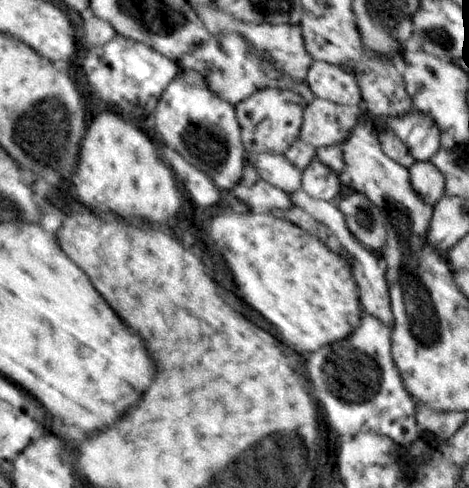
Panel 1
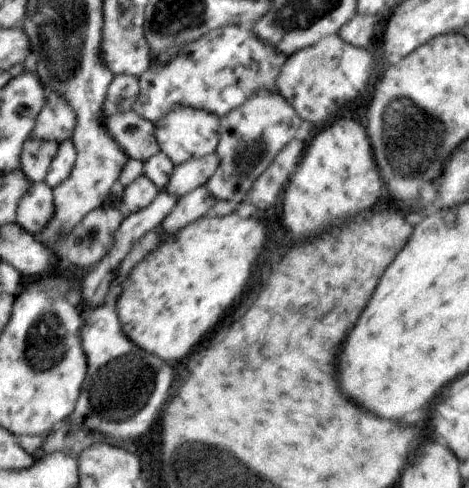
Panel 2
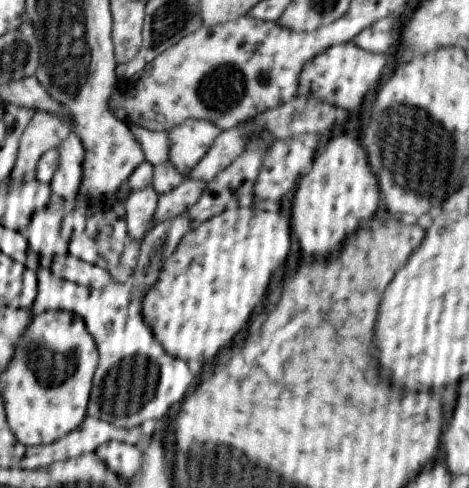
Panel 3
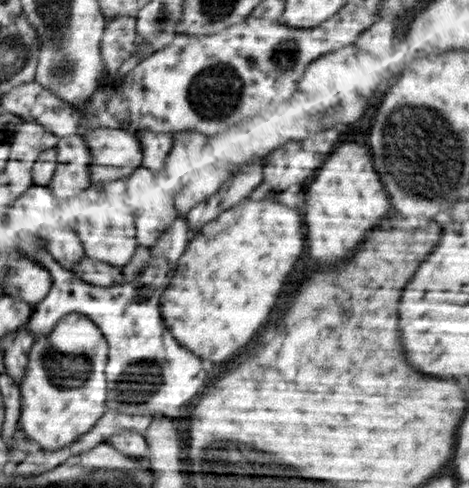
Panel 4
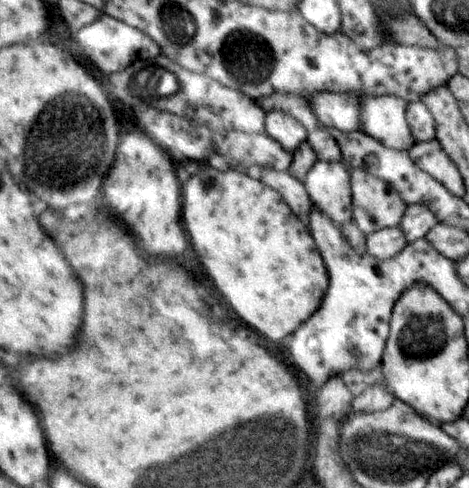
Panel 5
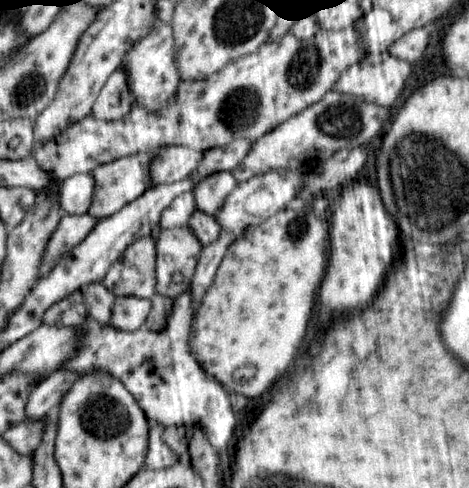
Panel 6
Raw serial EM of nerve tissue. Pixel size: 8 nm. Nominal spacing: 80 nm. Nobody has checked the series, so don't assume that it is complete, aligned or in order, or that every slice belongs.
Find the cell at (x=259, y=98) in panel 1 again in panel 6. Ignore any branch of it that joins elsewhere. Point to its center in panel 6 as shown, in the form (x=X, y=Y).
(x=210, y=194)

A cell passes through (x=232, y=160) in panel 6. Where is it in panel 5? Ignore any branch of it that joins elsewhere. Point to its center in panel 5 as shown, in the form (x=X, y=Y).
(x=297, y=106)

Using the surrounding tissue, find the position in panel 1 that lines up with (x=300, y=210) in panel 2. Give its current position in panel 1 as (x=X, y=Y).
(x=158, y=208)

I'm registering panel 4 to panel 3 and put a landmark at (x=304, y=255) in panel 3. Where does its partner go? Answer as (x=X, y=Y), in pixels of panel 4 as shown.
(x=312, y=252)

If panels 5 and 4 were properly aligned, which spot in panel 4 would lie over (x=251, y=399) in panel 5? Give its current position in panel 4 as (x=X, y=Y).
(x=250, y=426)

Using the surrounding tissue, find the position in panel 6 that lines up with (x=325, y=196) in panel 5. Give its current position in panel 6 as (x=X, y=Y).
(x=176, y=258)

